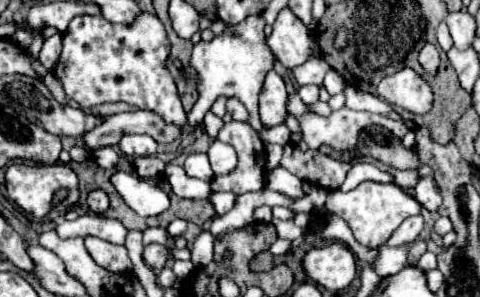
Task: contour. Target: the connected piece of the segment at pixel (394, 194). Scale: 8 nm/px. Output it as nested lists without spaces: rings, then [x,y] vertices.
[[[362,182],[358,188],[350,192],[340,192],[332,190],[326,200],[326,210],[330,214],[340,216],[352,230],[354,238],[364,244],[364,246],[380,246],[384,244],[390,234],[408,218],[416,216],[422,210],[422,204],[406,194],[400,186],[396,184],[378,184],[378,182]]]

